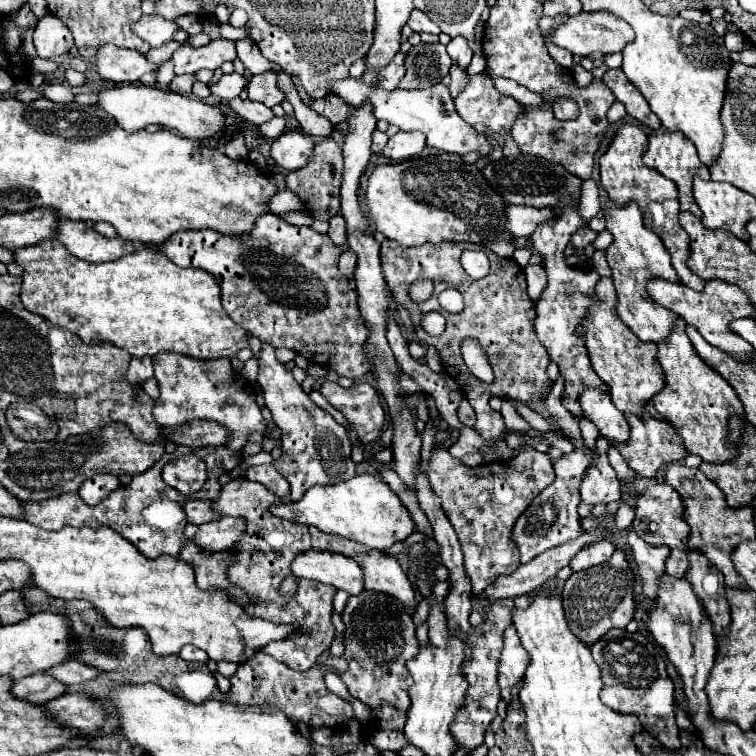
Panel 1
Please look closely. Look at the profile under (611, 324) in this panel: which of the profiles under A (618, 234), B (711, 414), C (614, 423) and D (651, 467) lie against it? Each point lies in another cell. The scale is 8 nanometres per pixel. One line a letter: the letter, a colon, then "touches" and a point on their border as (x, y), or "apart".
A: touches (623, 320)
B: touches (662, 375)
C: touches (613, 402)
D: touches (635, 413)

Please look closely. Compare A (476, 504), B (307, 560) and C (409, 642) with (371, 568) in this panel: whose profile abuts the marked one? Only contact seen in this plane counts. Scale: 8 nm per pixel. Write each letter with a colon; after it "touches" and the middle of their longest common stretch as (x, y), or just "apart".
A: apart
B: touches (357, 563)
C: touches (388, 595)

